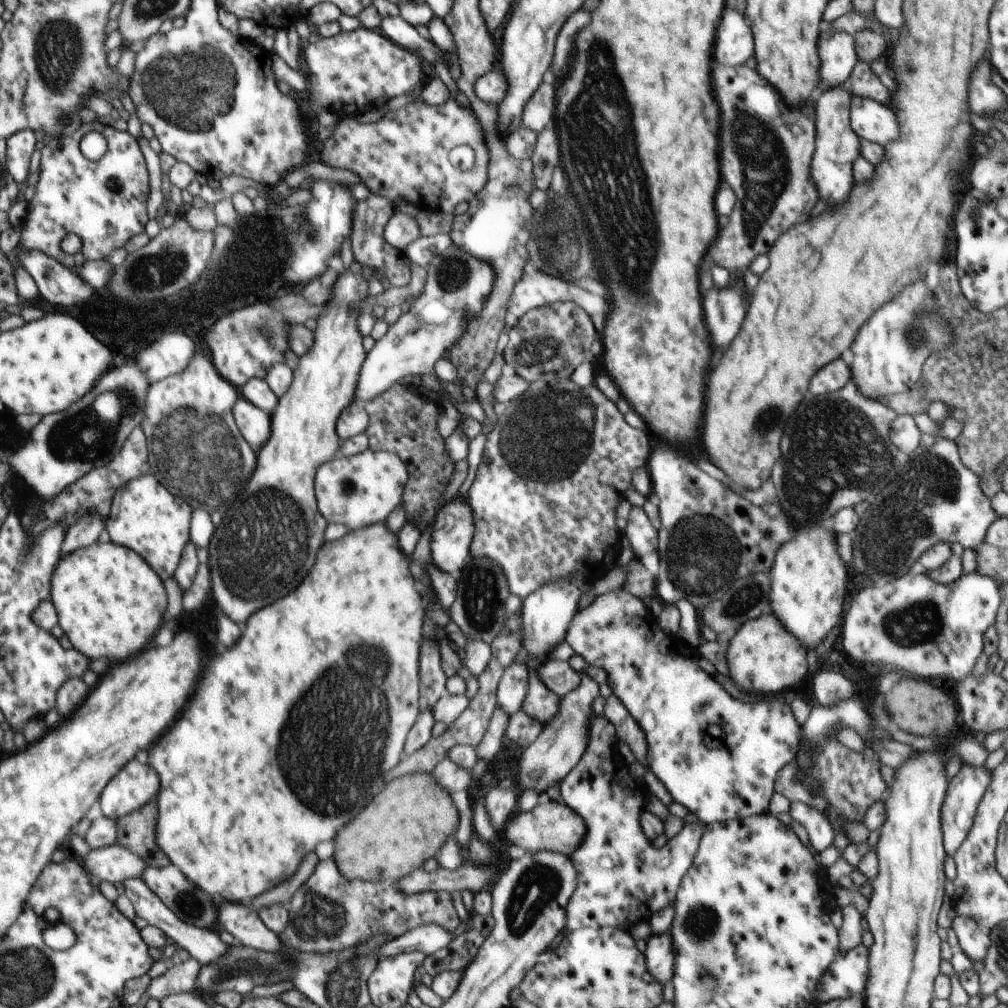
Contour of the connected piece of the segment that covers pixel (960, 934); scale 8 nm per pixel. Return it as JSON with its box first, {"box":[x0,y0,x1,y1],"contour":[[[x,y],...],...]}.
{"box":[951,915,990,962],"contour":[[[957,915],[951,928],[960,942],[962,951],[968,954],[973,962],[983,962],[990,948],[990,938],[979,930],[978,924],[970,916]]]}

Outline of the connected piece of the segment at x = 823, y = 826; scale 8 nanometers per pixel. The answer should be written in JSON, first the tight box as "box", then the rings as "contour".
{"box":[789,801,835,857],"contour":[[[792,801],[789,807],[792,820],[799,822],[808,833],[812,851],[817,857],[834,843],[835,829],[832,822],[820,810],[804,802]]]}

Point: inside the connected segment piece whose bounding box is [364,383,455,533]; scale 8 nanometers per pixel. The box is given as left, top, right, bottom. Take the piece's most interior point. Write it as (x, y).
(401, 421)

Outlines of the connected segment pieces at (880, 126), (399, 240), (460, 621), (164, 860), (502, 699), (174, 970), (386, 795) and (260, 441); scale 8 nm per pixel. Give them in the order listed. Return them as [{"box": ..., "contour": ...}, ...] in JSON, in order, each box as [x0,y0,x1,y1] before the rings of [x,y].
[{"box":[851,92,898,148],"contour":[[[854,92],[851,93],[851,128],[861,141],[868,141],[886,148],[888,142],[898,136],[898,120],[894,112],[884,104],[864,96],[856,96]]]},{"box":[383,211,421,252],"contour":[[[396,211],[388,220],[383,236],[390,246],[405,252],[406,248],[421,236],[420,224],[414,216]]]},{"box":[449,558,510,645],"contour":[[[488,558],[467,559],[460,576],[458,577],[458,590],[456,600],[449,609],[451,620],[454,621],[468,640],[482,640],[492,645],[492,640],[505,628],[506,598],[510,596],[506,576],[498,564]]]},{"box":[116,800,171,867],"contour":[[[157,800],[148,802],[139,810],[116,820],[116,845],[138,854],[147,866],[166,867],[171,865],[168,856],[156,846]]]},{"box":[496,663,530,716],"contour":[[[513,663],[500,678],[496,688],[497,707],[508,716],[516,714],[522,708],[530,684],[527,666]]]},{"box":[148,955,200,1001],"contour":[[[191,955],[186,962],[169,963],[163,976],[151,980],[148,990],[150,999],[160,1001],[170,994],[195,993],[196,978],[200,968],[200,962]]]},{"box":[334,774,458,880],"contour":[[[406,774],[389,781],[364,812],[356,814],[344,830],[338,830],[334,836],[334,862],[346,880],[400,880],[436,856],[458,826],[458,810],[450,794],[436,784],[433,774]]]},{"box":[232,398,270,454],"contour":[[[244,398],[236,400],[232,414],[240,434],[257,454],[270,438],[270,415]]]}]

